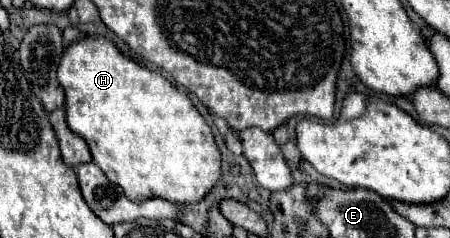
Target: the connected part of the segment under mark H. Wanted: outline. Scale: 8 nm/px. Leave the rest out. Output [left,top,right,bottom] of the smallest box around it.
[58,37,222,203]

